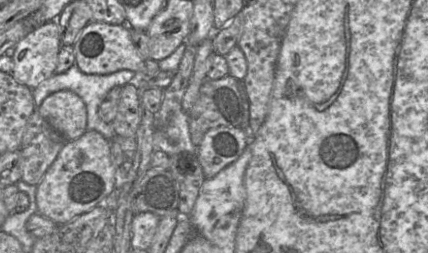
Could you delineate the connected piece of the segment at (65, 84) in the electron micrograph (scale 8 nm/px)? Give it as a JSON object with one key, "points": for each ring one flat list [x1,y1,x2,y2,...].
{"points":[[74,64,65,73,55,73,36,88,32,89,35,104,38,107,46,97,52,93,70,90,76,93,85,103,87,108,87,128,102,134,109,142,116,135,111,124,104,122,99,115,99,107,108,92,114,87,123,87,136,80,137,74,130,70,120,70,111,74,95,75,83,73,77,64]]}

